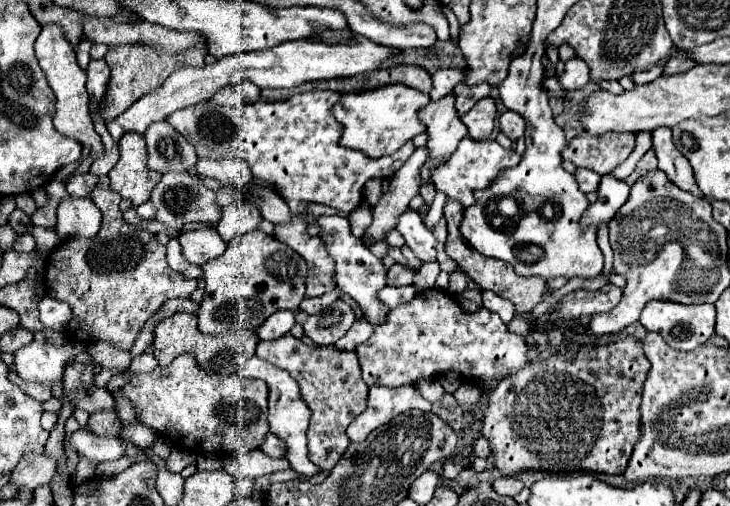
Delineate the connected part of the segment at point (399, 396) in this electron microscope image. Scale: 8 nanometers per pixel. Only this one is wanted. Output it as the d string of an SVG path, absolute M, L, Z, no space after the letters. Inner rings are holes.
M401 385L397 389L371 387L367 409L353 419L353 423L347 427L347 435L351 441L365 441L365 437L373 429L389 423L397 413L409 409L431 411L431 403L421 395L415 385Z

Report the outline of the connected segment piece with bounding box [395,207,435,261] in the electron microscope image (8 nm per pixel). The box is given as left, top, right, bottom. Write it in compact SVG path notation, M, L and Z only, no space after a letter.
M407 207L401 213L401 217L397 219L397 227L395 229L405 237L405 245L409 245L413 249L413 253L421 261L435 259L435 237L423 225L423 221L421 221L421 217L419 217L417 211L413 211L411 207Z

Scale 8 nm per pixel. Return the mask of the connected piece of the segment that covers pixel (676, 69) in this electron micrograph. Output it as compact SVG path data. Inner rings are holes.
M675 51L665 63L665 73L669 73L669 75L683 73L683 71L689 71L693 67L695 67L695 63L693 63L693 59L689 59L689 55L685 55L685 51Z

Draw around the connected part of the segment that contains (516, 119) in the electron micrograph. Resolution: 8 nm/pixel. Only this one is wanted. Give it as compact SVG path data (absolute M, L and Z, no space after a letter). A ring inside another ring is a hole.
M505 111L499 117L499 127L511 141L517 141L519 137L525 135L525 121L515 111Z

